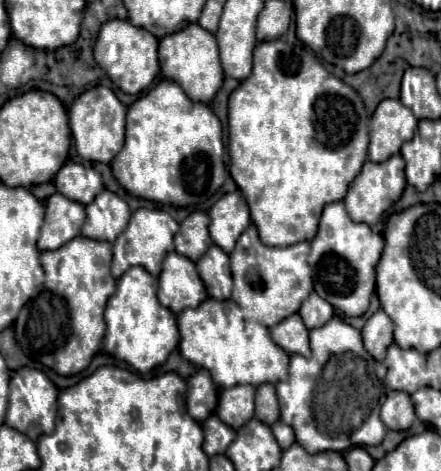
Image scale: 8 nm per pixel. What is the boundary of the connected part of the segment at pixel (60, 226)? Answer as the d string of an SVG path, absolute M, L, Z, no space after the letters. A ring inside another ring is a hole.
M54 193L46 199L46 219L38 239L38 249L60 249L60 245L80 235L84 219L84 205L64 197L62 193Z

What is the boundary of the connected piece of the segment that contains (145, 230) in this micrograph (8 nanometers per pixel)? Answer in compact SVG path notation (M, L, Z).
M138 209L136 213L132 213L126 231L120 233L120 237L112 245L114 247L112 275L118 279L124 271L128 271L128 267L138 265L138 267L144 267L154 277L158 277L164 257L170 251L174 251L176 231L178 231L178 223L170 217L170 213L166 213L162 209Z

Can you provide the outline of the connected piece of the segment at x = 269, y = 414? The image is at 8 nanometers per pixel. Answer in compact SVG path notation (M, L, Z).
M264 383L256 389L256 419L266 425L272 425L280 419L278 397L272 383Z

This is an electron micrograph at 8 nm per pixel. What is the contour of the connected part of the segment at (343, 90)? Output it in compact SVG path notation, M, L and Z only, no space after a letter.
M280 39L264 41L254 49L254 71L252 71L252 75L248 79L244 79L240 83L240 87L230 95L228 127L230 127L230 137L228 137L230 175L236 181L238 189L244 193L244 199L248 201L252 223L256 225L258 235L264 241L264 245L286 247L286 245L294 245L296 241L312 241L312 237L316 237L316 229L318 229L320 213L322 213L324 205L334 203L334 201L342 201L346 197L348 185L354 181L356 173L360 173L360 169L366 161L366 155L368 155L368 115L366 115L366 109L364 109L364 103L362 103L360 95L350 85L346 85L344 81L340 81L338 77L328 73L308 47L290 45L286 41L280 41Z

